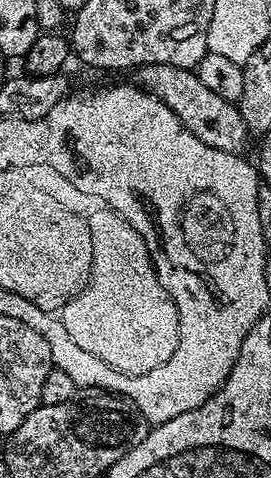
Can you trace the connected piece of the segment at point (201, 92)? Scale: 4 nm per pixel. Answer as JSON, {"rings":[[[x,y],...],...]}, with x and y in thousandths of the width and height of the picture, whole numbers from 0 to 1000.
{"rings":[[[539,136],[498,151],[498,172],[531,188],[583,203],[627,226],[716,287],[760,303],[808,316],[897,318],[923,293],[923,276],[908,253],[893,253],[893,236],[871,215],[834,211],[834,203],[804,203],[768,180],[745,178],[720,146],[642,136]]]}

